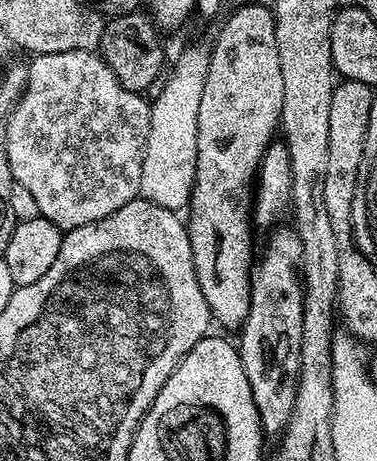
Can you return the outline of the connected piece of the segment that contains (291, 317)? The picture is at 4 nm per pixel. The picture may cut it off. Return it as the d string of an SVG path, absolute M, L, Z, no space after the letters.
M277 226L268 233L269 241L265 244L265 257L260 257L257 271L252 275L253 293L251 306L245 323L239 329L239 351L243 370L247 374L247 382L251 382L251 390L255 398L255 410L259 410L261 430L266 437L277 438L284 432L291 418L291 410L295 406L297 383L301 373L301 347L303 346L303 310L305 294L303 291L303 242L299 238L296 227L281 228Z

